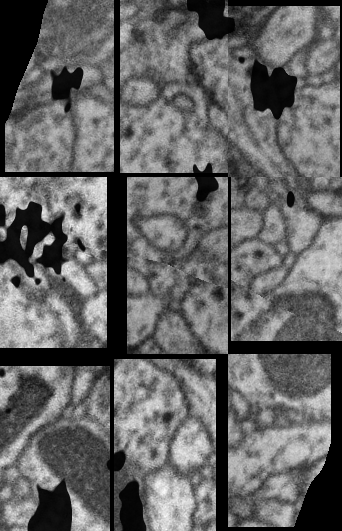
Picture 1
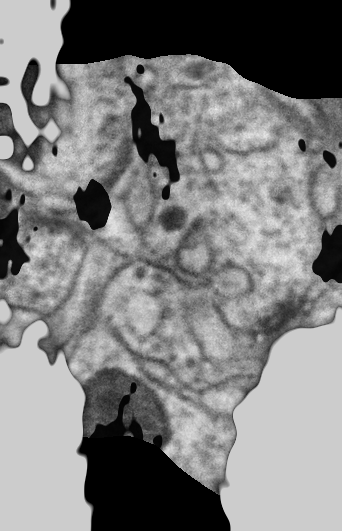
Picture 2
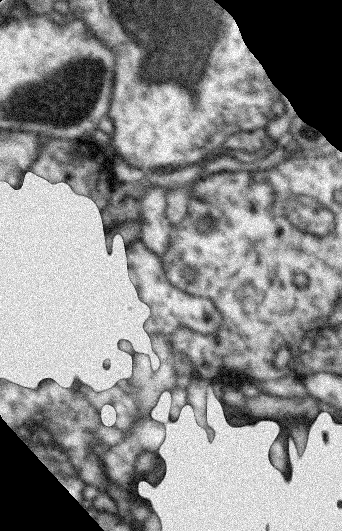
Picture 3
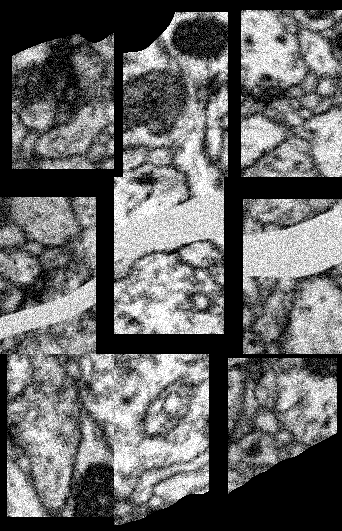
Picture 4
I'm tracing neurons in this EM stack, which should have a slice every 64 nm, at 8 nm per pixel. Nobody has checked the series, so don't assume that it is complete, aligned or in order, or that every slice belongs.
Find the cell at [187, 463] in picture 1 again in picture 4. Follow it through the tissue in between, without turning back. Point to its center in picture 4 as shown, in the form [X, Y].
[246, 143]

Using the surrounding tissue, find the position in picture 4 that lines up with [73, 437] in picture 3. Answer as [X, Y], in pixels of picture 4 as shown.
[42, 89]

